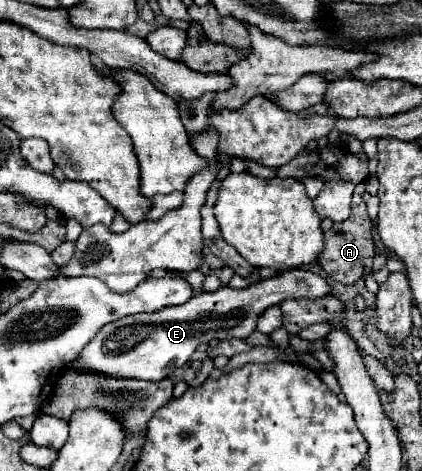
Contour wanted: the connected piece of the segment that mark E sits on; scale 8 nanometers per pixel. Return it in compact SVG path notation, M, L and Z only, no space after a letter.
M302 268L284 270L276 276L258 280L258 282L254 282L242 290L222 286L216 292L196 294L186 304L180 304L180 306L170 306L170 308L162 308L158 312L148 312L148 314L138 314L138 316L124 316L122 320L106 324L94 336L94 340L82 350L82 354L76 358L74 364L82 366L86 370L116 376L116 378L122 376L122 378L140 378L140 380L162 380L162 378L170 376L176 368L186 364L190 360L190 356L194 354L194 350L198 348L198 344L208 344L214 338L218 338L218 340L224 340L224 338L242 338L244 340L244 338L248 338L256 330L258 316L266 308L270 308L270 306L274 306L286 298L318 300L318 298L326 298L330 294L332 294L330 284L320 274L314 274L314 272L308 272Z

